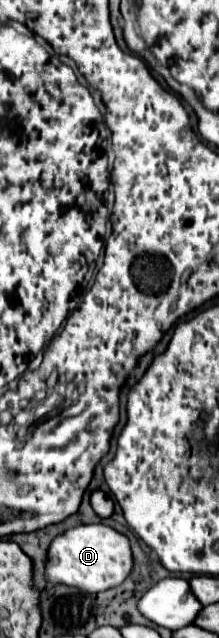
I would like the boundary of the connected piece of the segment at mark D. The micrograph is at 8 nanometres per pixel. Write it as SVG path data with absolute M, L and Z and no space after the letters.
M80 524L58 534L46 552L46 582L64 584L84 592L102 592L126 580L132 570L130 542L106 524Z

